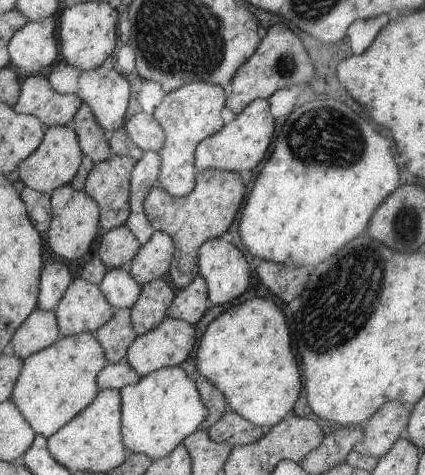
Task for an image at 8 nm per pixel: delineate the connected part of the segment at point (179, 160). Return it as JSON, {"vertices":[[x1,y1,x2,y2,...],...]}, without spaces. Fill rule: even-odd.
{"vertices":[[206,82,185,83,178,89,166,92,162,101,154,108,151,116,164,129,165,141,160,155,158,187,172,197,188,195,194,188,197,170,194,168,196,145,218,132,224,125,220,118,220,109,225,106,222,86]]}

